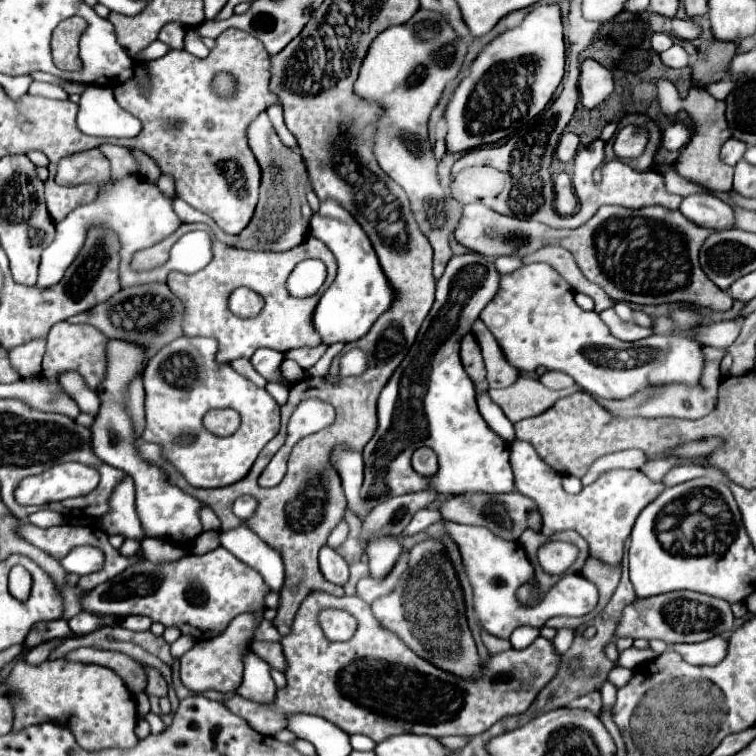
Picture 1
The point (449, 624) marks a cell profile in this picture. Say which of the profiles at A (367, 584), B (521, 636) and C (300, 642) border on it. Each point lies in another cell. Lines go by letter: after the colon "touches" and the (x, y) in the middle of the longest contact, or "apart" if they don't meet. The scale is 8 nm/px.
A: touches (396, 582)
B: apart
C: touches (420, 656)

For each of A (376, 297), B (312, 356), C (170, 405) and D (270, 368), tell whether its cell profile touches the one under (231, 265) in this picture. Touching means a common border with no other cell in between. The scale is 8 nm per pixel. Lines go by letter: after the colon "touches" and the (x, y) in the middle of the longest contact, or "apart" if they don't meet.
A: touches (327, 287)
B: touches (301, 347)
C: touches (217, 345)
D: touches (267, 347)

